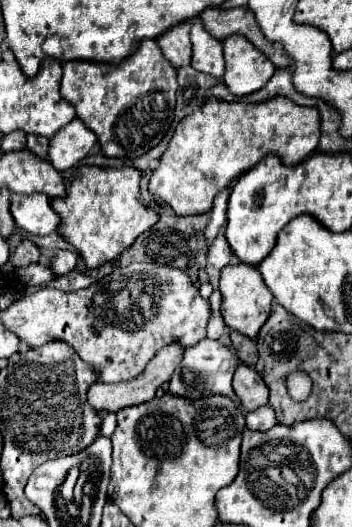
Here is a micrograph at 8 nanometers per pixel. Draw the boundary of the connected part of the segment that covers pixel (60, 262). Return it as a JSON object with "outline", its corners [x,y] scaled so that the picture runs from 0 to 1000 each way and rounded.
{"outline":[[[159,474],[159,486],[148,493],[148,516],[159,524],[176,524],[176,520],[193,520],[216,509],[227,486],[216,478],[199,478],[199,474]]]}

